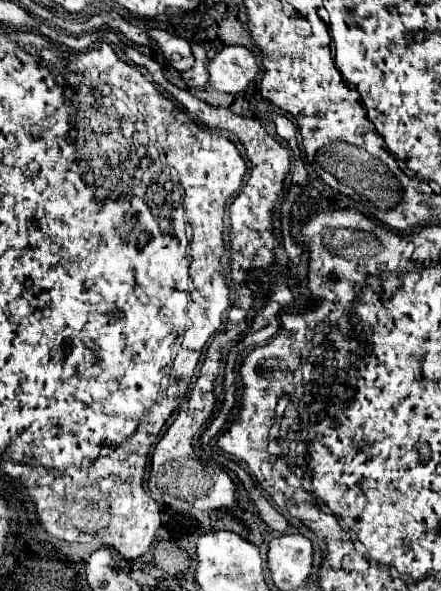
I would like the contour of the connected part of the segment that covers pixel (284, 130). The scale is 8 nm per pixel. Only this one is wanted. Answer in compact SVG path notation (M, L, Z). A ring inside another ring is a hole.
M278 115L278 117L274 119L274 123L276 123L276 133L278 133L290 147L298 147L298 145L296 145L296 127L294 127L294 123L292 123L290 119L286 119L284 115Z

